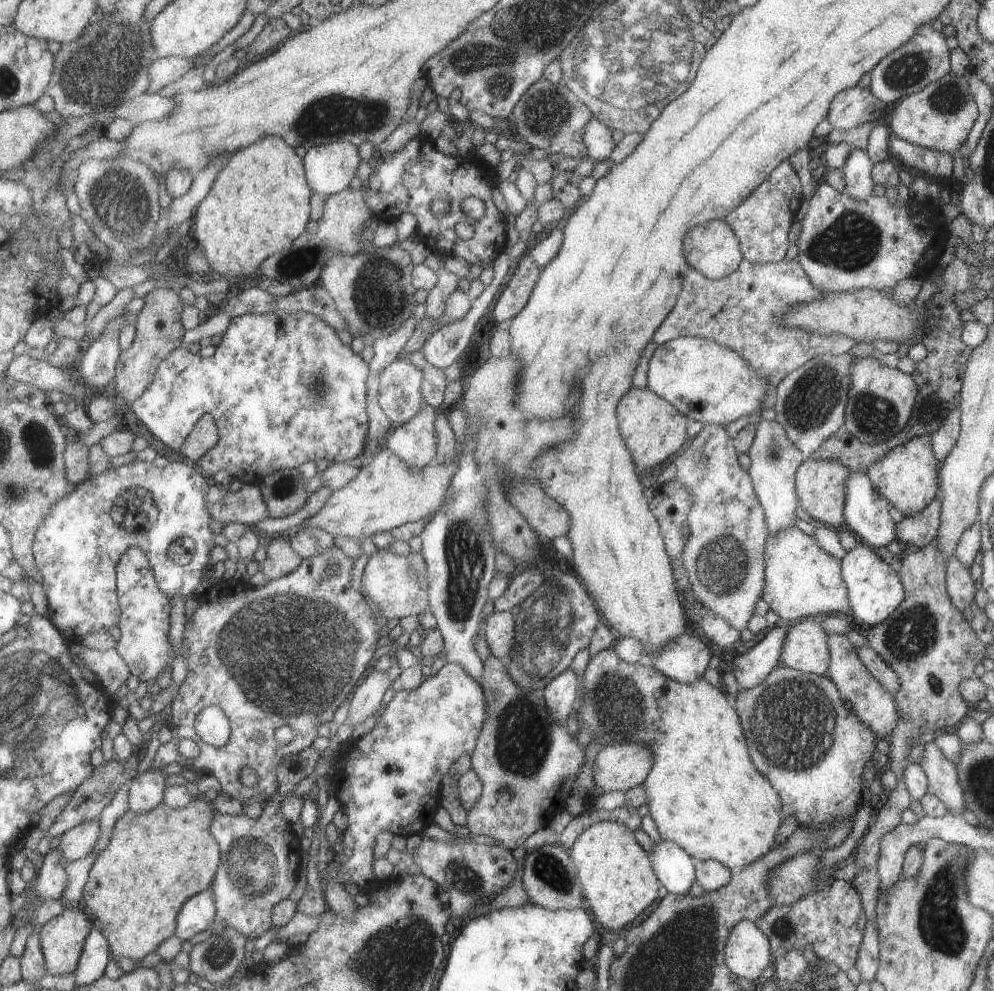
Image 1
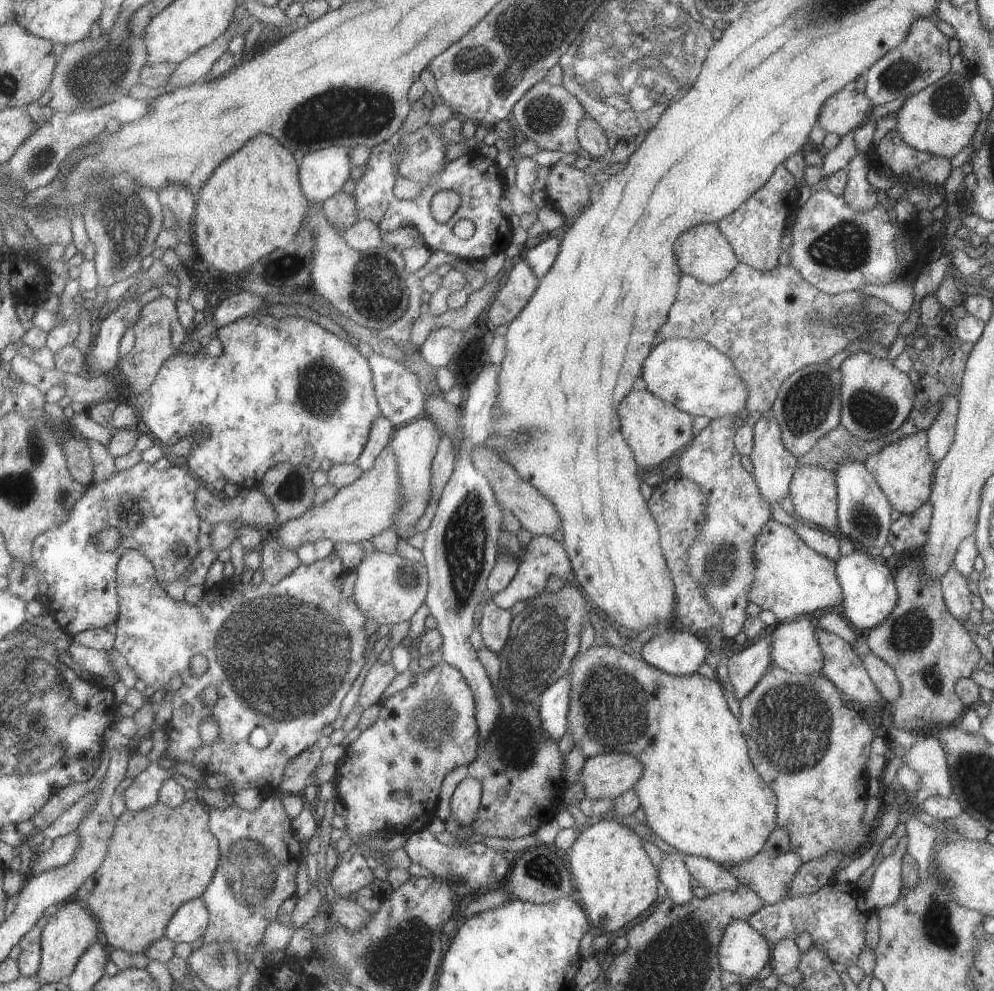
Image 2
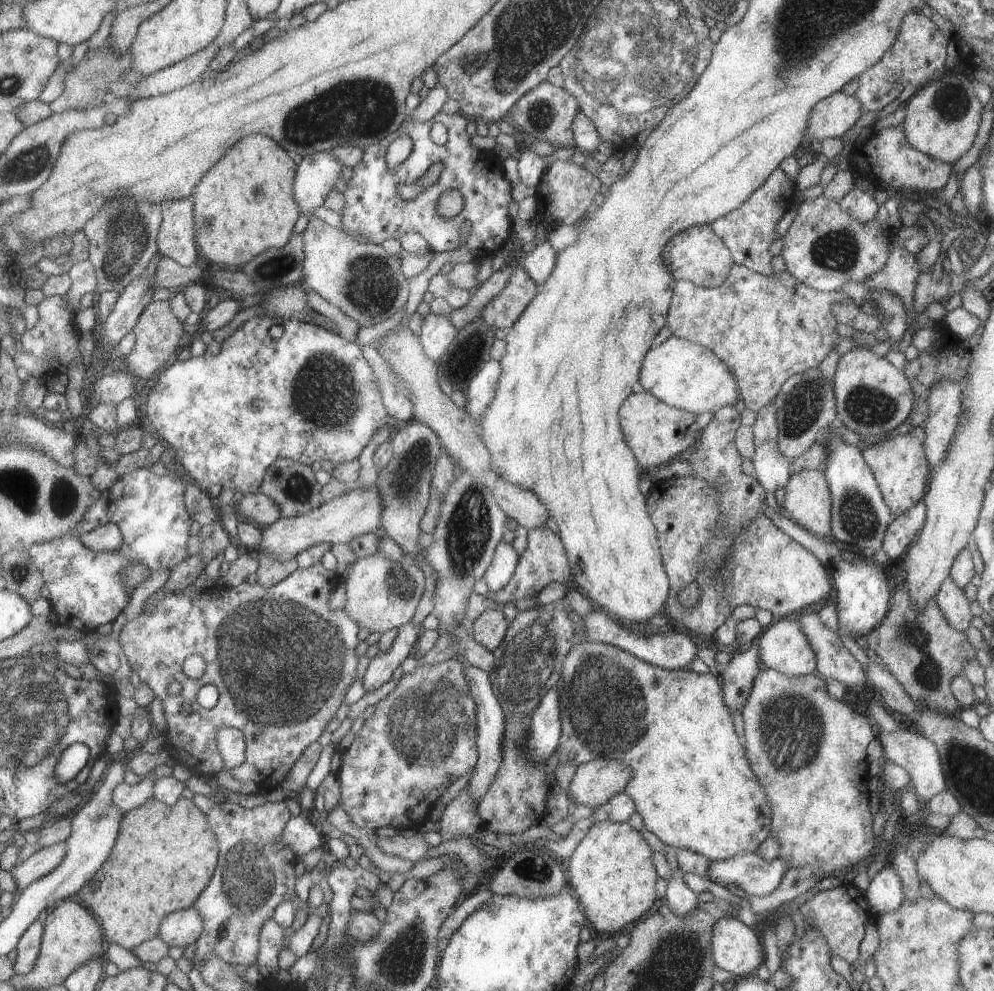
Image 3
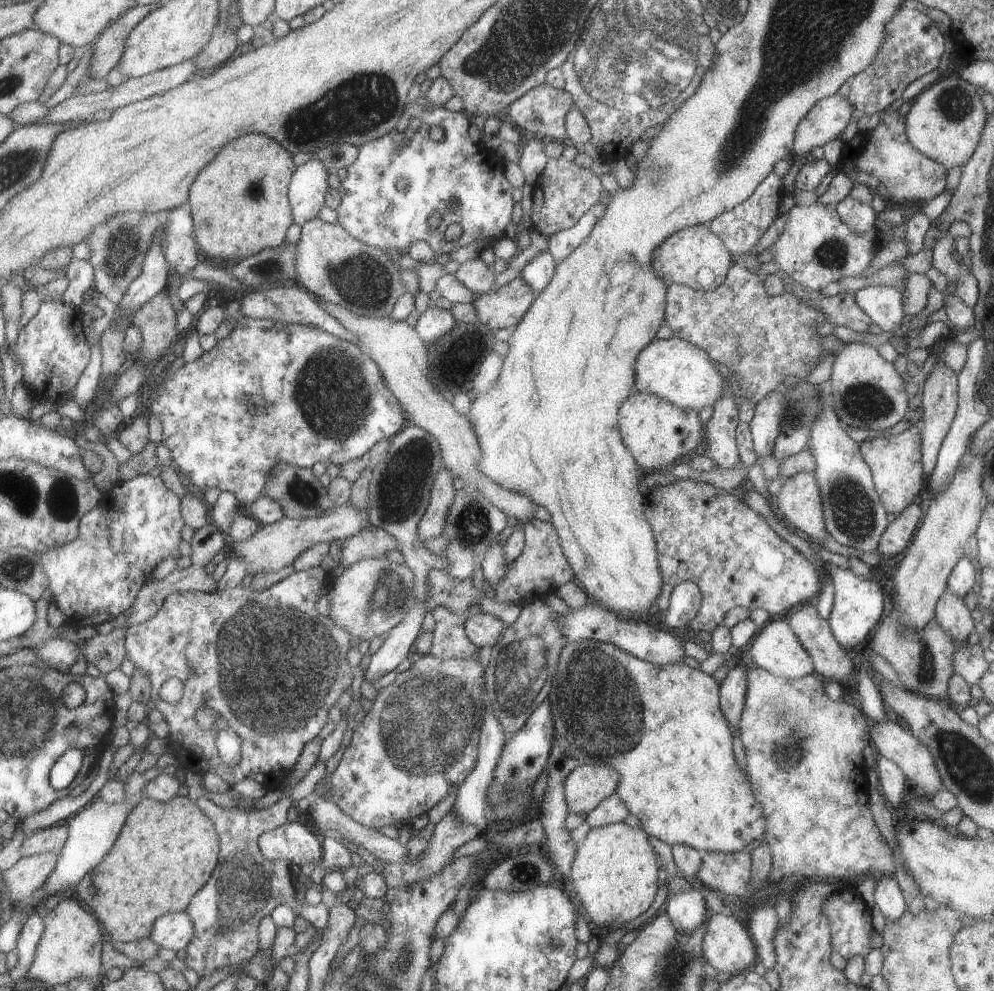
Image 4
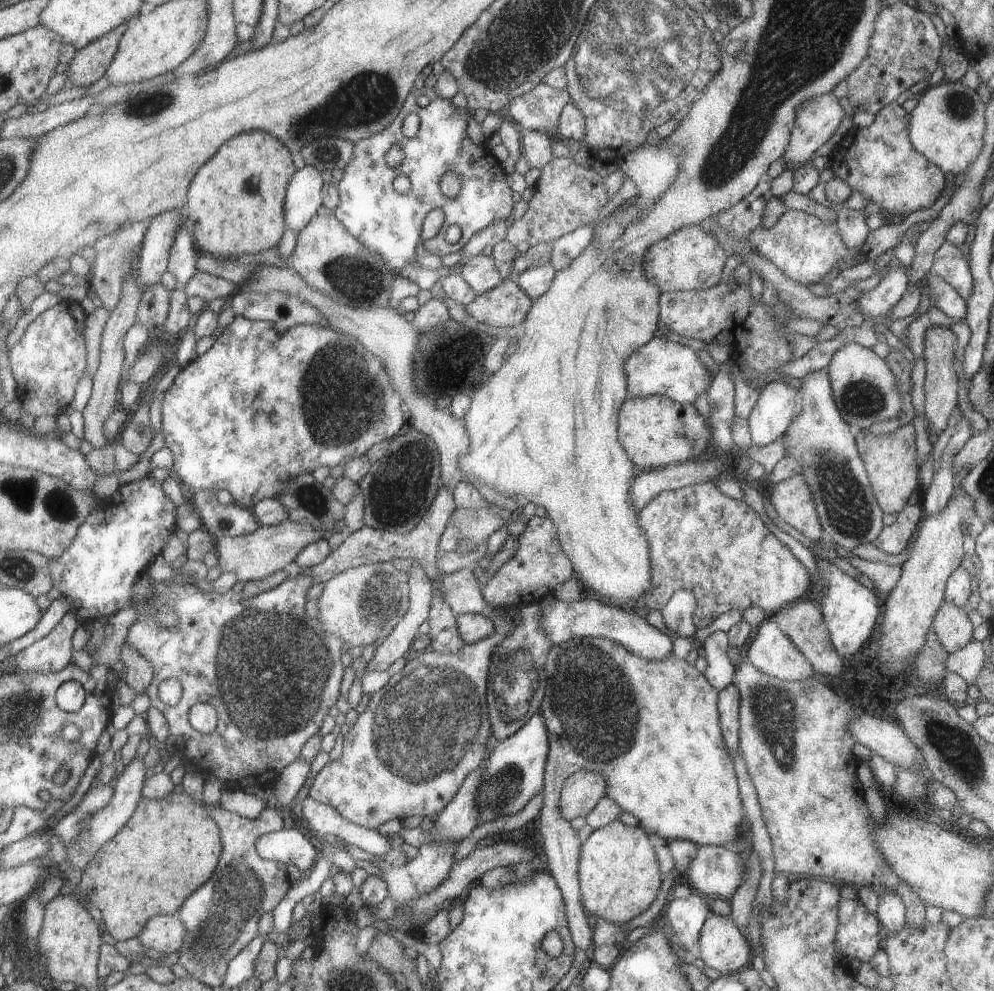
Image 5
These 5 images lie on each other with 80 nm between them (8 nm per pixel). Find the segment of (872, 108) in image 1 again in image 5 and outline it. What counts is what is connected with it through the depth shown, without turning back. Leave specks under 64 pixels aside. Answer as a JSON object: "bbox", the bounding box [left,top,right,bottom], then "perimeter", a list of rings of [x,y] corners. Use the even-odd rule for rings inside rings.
{"bbox":[782,93,844,167],"perimeter":[[[825,93],[805,101],[797,106],[794,114],[792,130],[789,140],[782,154],[782,160],[787,167],[797,167],[810,160],[810,157],[823,143],[832,142],[832,134],[839,126],[841,117],[844,115],[838,99],[833,94]]]}

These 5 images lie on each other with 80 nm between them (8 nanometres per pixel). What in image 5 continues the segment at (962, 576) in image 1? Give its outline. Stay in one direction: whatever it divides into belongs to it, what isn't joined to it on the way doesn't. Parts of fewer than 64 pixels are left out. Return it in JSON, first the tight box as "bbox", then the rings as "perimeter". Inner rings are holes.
{"bbox":[932,600,974,654],"perimeter":[[[945,600],[935,613],[932,629],[936,634],[936,640],[947,654],[954,653],[973,640],[971,631],[974,627],[967,617],[967,611]]]}

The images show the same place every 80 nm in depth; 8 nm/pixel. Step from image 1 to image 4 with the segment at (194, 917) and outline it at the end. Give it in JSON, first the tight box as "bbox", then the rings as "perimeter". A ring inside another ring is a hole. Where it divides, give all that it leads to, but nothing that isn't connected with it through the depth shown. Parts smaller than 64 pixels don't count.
{"bbox":[149,911,195,950],"perimeter":[[[187,911],[167,913],[159,917],[153,925],[149,937],[160,948],[186,950],[189,943],[193,943],[195,925]]]}

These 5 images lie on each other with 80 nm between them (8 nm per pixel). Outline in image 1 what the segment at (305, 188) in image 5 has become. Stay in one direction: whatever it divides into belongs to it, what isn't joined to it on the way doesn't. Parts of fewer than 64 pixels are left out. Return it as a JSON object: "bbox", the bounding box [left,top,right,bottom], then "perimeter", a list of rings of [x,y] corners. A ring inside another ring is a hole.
{"bbox":[304,141,361,197],"perimeter":[[[339,141],[307,150],[304,156],[306,177],[315,193],[328,197],[348,188],[361,162],[358,147]]]}

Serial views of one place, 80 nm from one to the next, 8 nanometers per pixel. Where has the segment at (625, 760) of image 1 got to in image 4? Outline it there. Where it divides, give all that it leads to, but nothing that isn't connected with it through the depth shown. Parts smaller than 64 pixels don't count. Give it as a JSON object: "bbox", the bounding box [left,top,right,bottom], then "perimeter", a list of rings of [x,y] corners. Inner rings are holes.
{"bbox":[562,765,618,814],"perimeter":[[[579,765],[575,767],[564,780],[562,787],[562,805],[566,807],[567,814],[570,812],[577,814],[587,814],[593,810],[601,800],[607,798],[614,792],[618,781],[618,774],[607,765]]]}

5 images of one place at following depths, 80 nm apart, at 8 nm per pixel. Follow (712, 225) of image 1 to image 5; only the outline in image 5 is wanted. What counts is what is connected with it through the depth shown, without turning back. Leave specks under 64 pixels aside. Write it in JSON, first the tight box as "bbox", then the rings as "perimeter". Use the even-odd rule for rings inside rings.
{"bbox":[641,225,726,293],"perimeter":[[[685,225],[649,245],[641,255],[641,264],[644,277],[657,285],[661,293],[696,291],[711,288],[719,282],[726,257],[720,244],[701,226]]]}

